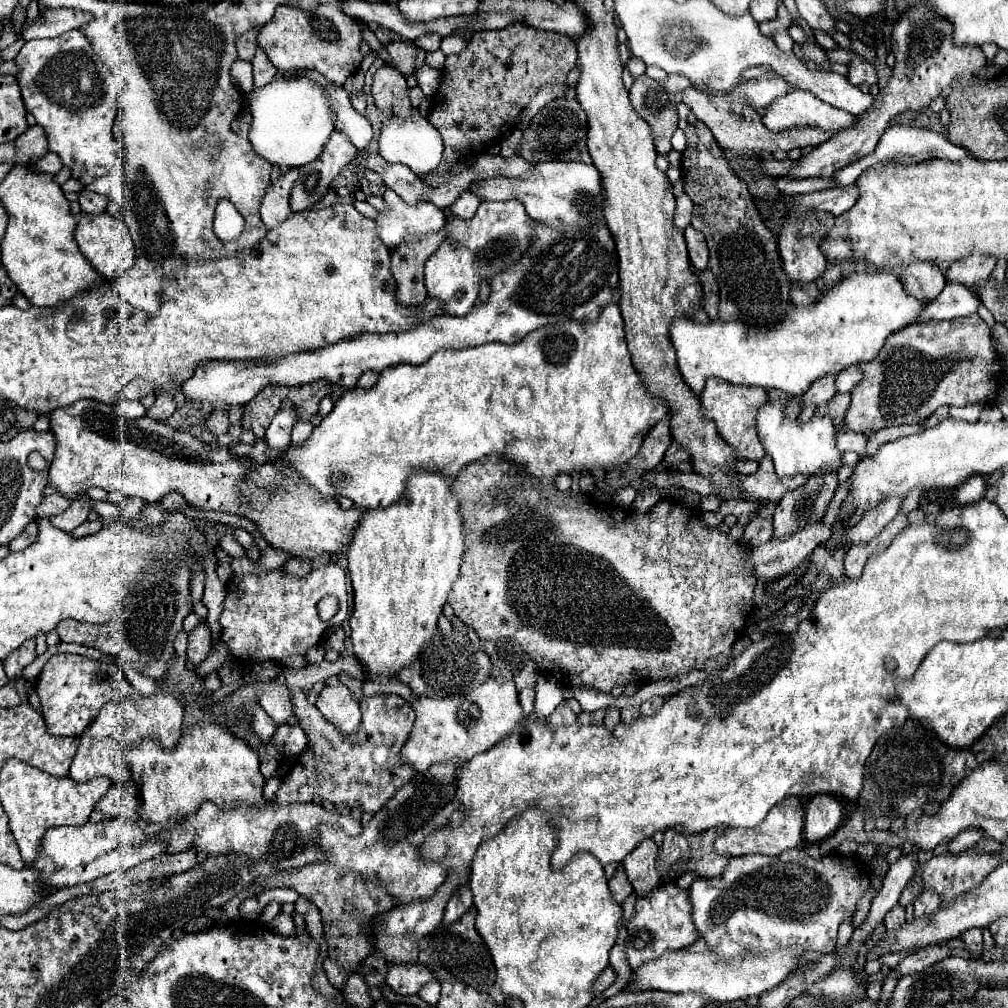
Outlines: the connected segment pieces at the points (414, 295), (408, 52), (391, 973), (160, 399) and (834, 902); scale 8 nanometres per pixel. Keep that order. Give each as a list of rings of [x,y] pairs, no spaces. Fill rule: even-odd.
[[[445,231],[429,233],[415,243],[391,249],[391,273],[397,283],[397,301],[405,307],[425,307],[427,289],[423,283],[423,265],[445,241]]]
[[[393,41],[385,47],[385,51],[391,57],[391,65],[397,67],[405,77],[415,73],[415,55],[417,47],[409,41]]]
[[[389,963],[385,981],[399,995],[415,995],[425,983],[433,979],[433,973],[421,963]]]
[[[157,393],[155,405],[147,411],[147,415],[157,421],[167,421],[173,413],[175,413],[175,399],[171,393]]]
[[[789,849],[777,857],[767,857],[767,855],[745,855],[745,857],[733,857],[727,865],[727,869],[723,871],[721,877],[713,877],[713,879],[695,879],[689,887],[689,901],[693,905],[693,921],[695,927],[699,931],[699,935],[711,945],[711,951],[715,951],[721,957],[741,957],[747,951],[751,953],[761,953],[761,951],[771,951],[771,949],[783,949],[783,947],[793,947],[793,945],[805,945],[813,951],[819,953],[833,953],[835,951],[835,941],[837,941],[837,927],[843,919],[851,917],[857,901],[861,899],[861,895],[869,889],[869,873],[863,869],[863,863],[857,857],[843,857],[843,855],[829,855],[821,861],[813,859],[811,855],[807,855],[803,849]]]

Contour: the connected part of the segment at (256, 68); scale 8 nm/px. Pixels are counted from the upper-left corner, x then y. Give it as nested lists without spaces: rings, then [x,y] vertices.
[[[257,49],[255,59],[251,61],[251,65],[253,65],[253,81],[255,81],[255,87],[267,85],[277,75],[277,69],[271,65],[271,61],[267,59],[267,55],[265,55],[263,49]]]

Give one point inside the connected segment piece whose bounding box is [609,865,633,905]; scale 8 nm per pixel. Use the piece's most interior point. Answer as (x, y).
(620, 887)

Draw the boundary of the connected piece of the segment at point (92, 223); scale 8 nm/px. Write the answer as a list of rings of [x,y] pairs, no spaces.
[[[107,211],[105,213],[97,213],[97,215],[79,213],[77,215],[77,227],[75,227],[75,241],[77,241],[79,249],[81,249],[81,253],[85,255],[85,259],[105,279],[115,279],[115,277],[119,277],[121,273],[125,273],[127,269],[133,267],[135,247],[133,247],[129,229],[123,225],[123,221],[119,221],[117,217],[109,215]]]

